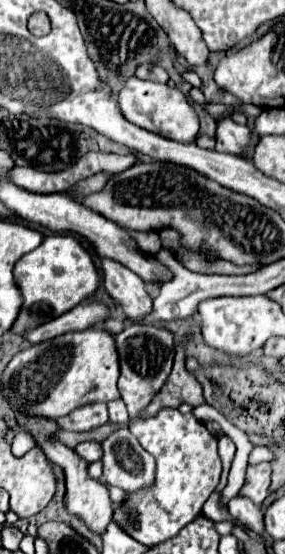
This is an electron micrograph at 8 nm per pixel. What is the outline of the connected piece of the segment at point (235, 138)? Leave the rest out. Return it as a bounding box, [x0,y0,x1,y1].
[217,119,253,157]

